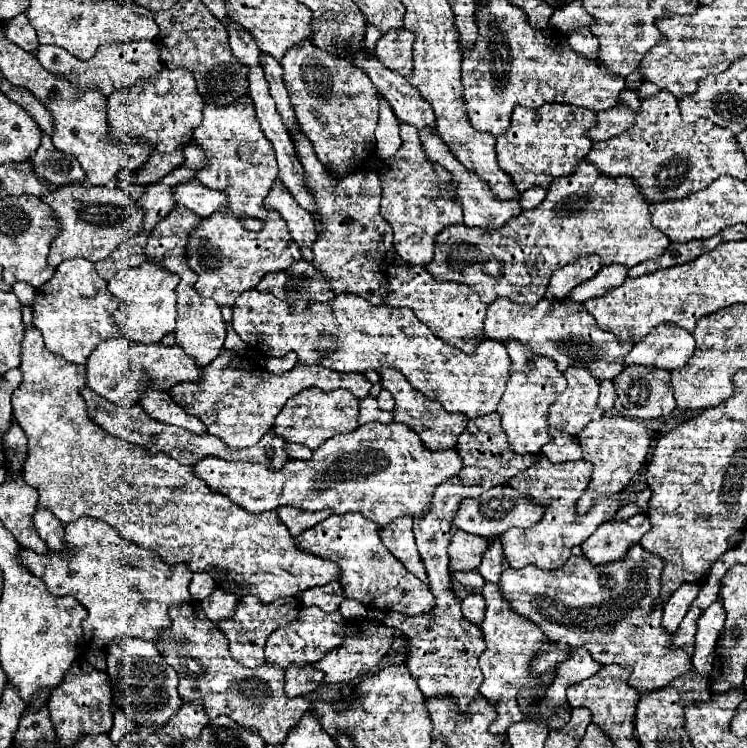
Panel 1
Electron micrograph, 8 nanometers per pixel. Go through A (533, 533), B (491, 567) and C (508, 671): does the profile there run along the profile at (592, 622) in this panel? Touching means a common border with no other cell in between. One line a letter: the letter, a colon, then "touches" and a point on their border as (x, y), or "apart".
A: touches (541, 567)
B: touches (501, 573)
C: touches (519, 613)

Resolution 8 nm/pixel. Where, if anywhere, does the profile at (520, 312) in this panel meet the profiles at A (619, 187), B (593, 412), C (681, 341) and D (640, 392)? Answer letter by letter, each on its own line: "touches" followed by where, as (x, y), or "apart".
A: touches (515, 302)
B: touches (583, 367)
C: touches (626, 355)
D: touches (619, 373)

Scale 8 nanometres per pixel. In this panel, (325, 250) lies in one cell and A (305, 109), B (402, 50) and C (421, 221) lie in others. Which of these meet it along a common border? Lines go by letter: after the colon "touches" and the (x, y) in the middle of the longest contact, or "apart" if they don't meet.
A: touches (312, 146)
B: apart
C: touches (379, 207)

